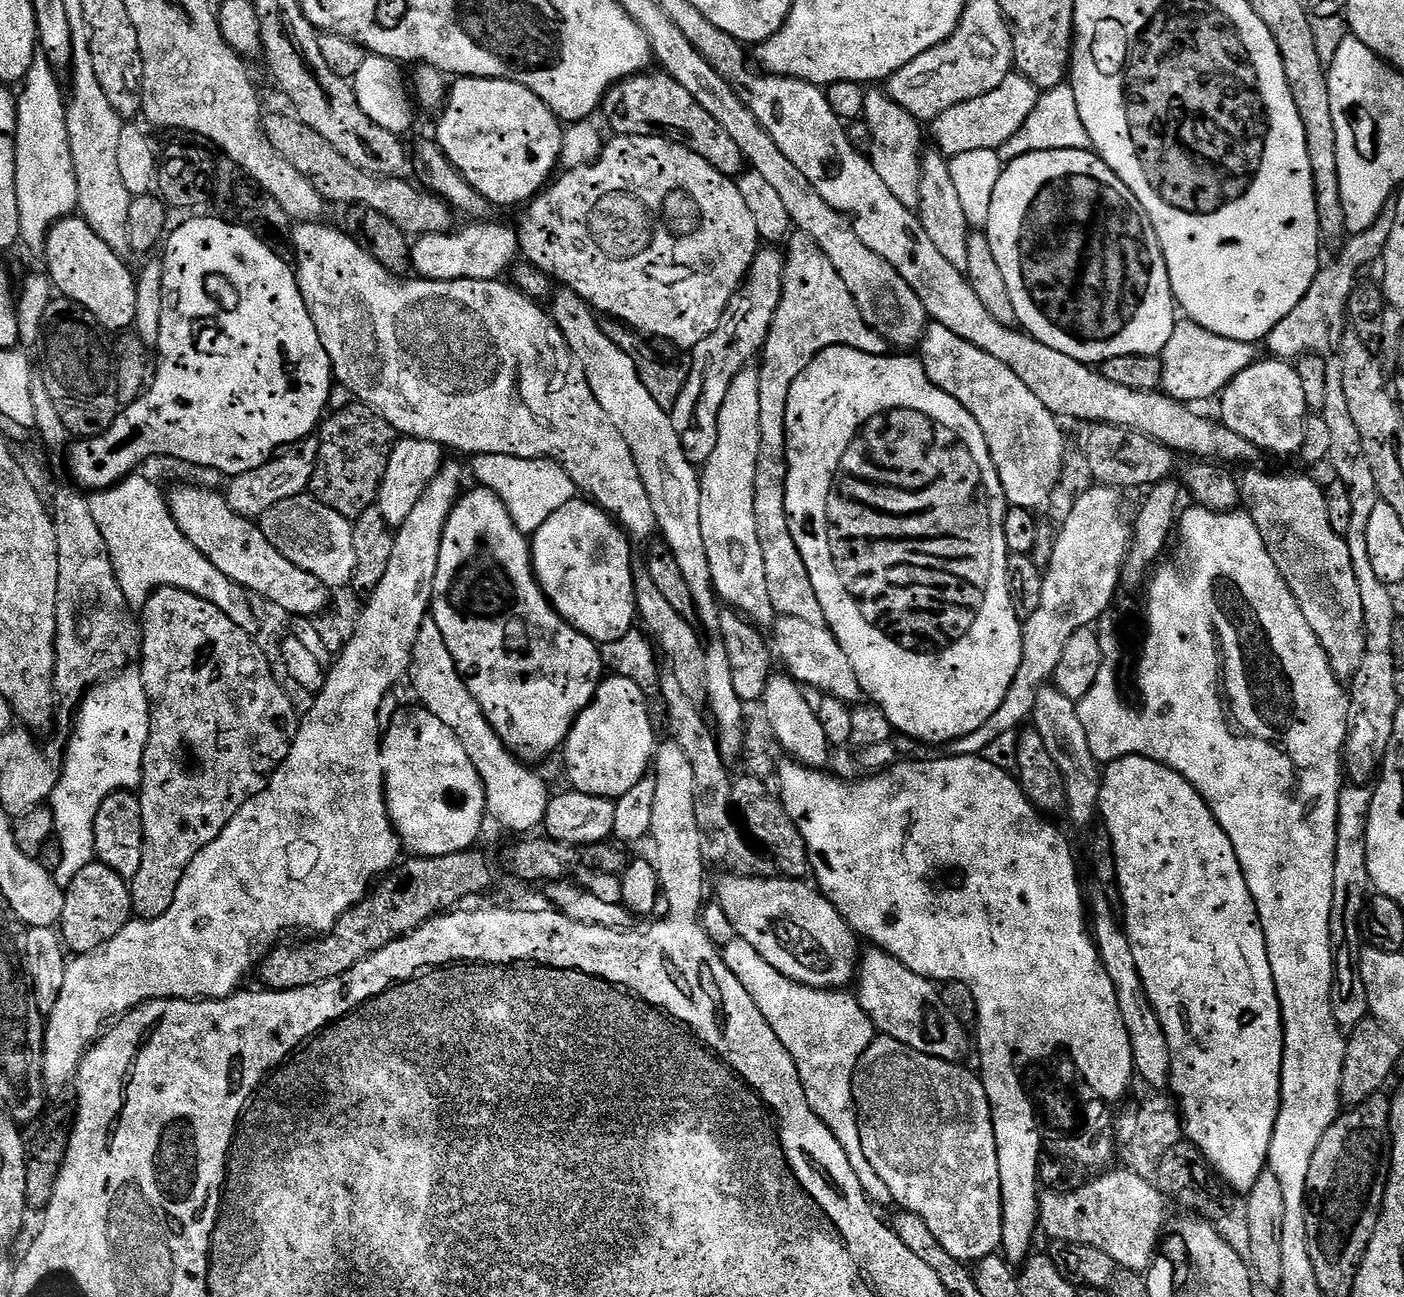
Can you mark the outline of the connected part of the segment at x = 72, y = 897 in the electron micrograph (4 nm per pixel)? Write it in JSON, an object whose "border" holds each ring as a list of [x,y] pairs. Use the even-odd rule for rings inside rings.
{"border":[[[93,862],[82,866],[78,874],[64,888],[64,905],[58,931],[65,949],[72,954],[96,952],[114,934],[118,934],[133,919],[132,889],[110,866]]]}

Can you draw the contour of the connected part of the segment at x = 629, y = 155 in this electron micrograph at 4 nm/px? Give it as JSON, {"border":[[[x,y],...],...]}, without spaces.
{"border":[[[613,135],[611,139],[605,143],[600,157],[594,163],[565,171],[565,176],[560,181],[557,179],[549,183],[527,205],[528,213],[525,214],[520,228],[518,227],[520,252],[527,263],[542,270],[553,281],[561,280],[564,283],[561,285],[577,292],[597,313],[609,312],[612,318],[637,333],[645,332],[648,336],[657,336],[660,340],[669,340],[680,348],[691,350],[712,335],[720,325],[730,298],[741,291],[754,258],[762,247],[758,222],[754,222],[754,214],[750,214],[750,206],[746,206],[746,198],[742,198],[739,183],[733,177],[723,176],[718,170],[714,170],[714,166],[710,166],[706,158],[694,154],[685,144],[675,144],[661,136]]]}

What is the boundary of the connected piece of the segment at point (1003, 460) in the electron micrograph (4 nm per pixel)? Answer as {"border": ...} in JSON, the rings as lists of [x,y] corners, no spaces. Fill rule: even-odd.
{"border":[[[935,322],[929,323],[928,331],[918,348],[918,356],[924,365],[930,382],[934,382],[936,388],[940,388],[950,398],[958,398],[980,426],[982,434],[986,434],[986,442],[990,446],[990,458],[994,458],[994,466],[998,470],[998,478],[1002,482],[1004,497],[1009,505],[1014,508],[1030,508],[1040,510],[1040,507],[1052,496],[1060,475],[1064,472],[1064,432],[1060,429],[1061,421],[1034,394],[1030,394],[1026,382],[1018,378],[998,358],[978,350],[970,342],[958,338],[946,330],[946,326]]]}

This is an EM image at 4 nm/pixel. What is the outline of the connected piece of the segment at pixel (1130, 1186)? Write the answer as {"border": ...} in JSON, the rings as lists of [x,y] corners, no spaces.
{"border":[[[1108,1172],[1089,1184],[1081,1183],[1075,1192],[1045,1191],[1040,1198],[1039,1227],[1053,1241],[1106,1250],[1123,1271],[1144,1274],[1162,1243],[1164,1203],[1164,1193],[1146,1177],[1136,1172]]]}

